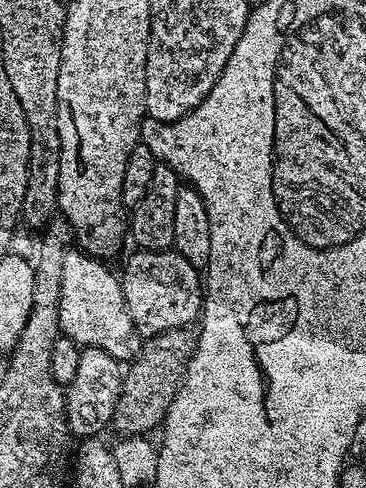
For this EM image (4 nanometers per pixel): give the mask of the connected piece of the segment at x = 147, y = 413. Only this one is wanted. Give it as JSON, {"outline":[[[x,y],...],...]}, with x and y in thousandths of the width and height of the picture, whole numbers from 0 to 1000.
{"outline":[[[500,672],[495,676],[462,676],[459,680],[437,680],[434,684],[413,684],[407,691],[396,695],[388,703],[388,719],[369,730],[366,740],[352,744],[342,752],[339,764],[333,768],[333,793],[328,795],[328,811],[317,820],[317,836],[311,838],[311,863],[306,867],[306,881],[314,881],[314,891],[342,893],[342,891],[407,891],[413,885],[407,881],[429,883],[434,875],[451,867],[454,846],[459,844],[459,836],[470,828],[470,820],[481,811],[481,803],[486,801],[486,789],[497,785],[497,773],[508,766],[508,756],[514,754],[514,746],[525,738],[525,730],[530,727],[530,717],[541,711],[541,689],[538,682],[527,674]]]}

